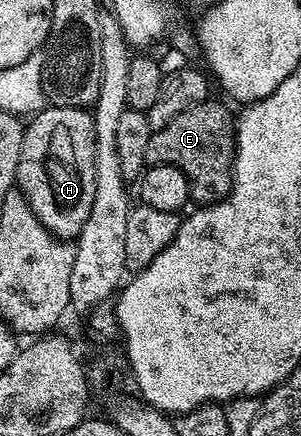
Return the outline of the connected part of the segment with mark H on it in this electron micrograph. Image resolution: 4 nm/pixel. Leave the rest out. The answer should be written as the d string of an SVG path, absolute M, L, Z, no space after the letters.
M45 105L43 109L25 125L22 152L18 156L18 168L16 169L16 186L24 193L24 198L30 204L34 216L38 216L38 220L45 228L52 234L55 234L57 238L75 240L79 236L83 224L86 223L86 218L90 214L95 194L95 120L93 118L93 111L83 106Z

